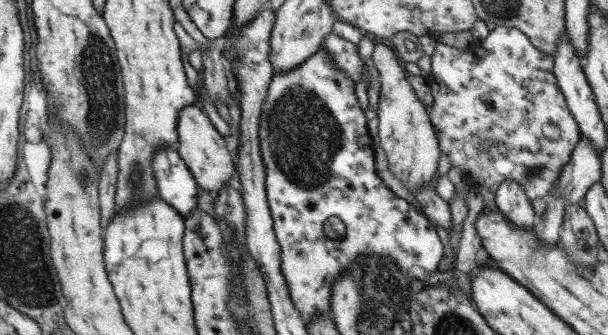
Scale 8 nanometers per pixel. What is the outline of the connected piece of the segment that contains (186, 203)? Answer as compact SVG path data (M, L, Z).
M175 146L162 147L154 157L160 196L184 218L198 209L200 185Z

